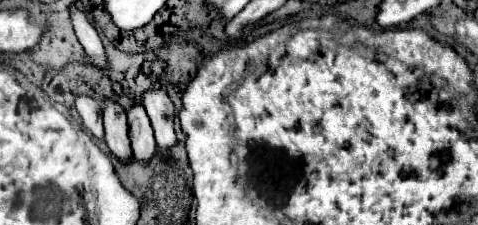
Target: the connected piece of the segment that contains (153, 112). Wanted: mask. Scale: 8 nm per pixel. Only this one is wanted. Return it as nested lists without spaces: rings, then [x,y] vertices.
[[[167,89],[157,91],[145,91],[143,93],[143,107],[147,109],[147,115],[151,119],[155,139],[159,149],[165,153],[169,147],[177,143],[175,131],[173,131],[173,117],[175,117],[175,105],[167,95]]]

